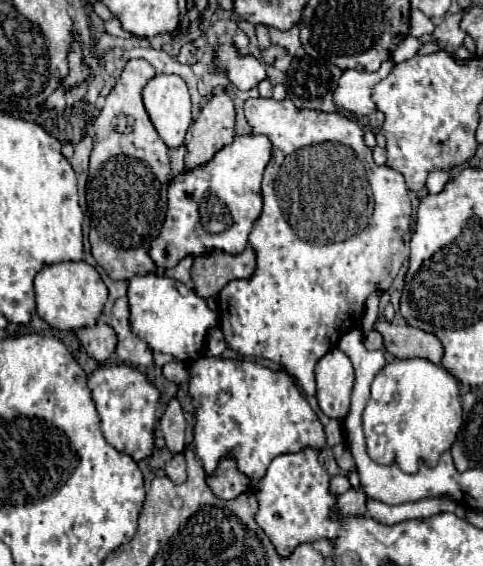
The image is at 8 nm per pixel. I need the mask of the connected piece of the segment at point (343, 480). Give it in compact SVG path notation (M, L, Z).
M333 476L333 478L331 478L331 492L333 492L335 496L347 492L349 488L351 488L351 484L349 484L347 476Z

